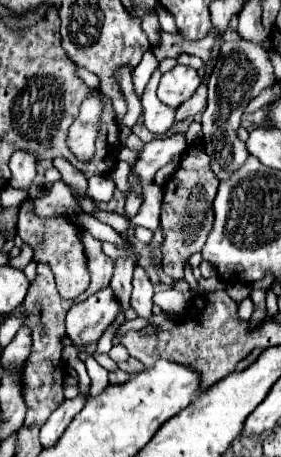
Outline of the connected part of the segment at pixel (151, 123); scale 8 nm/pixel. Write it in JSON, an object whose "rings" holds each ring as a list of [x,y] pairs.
{"rings":[[[156,68],[152,78],[150,78],[150,82],[148,82],[148,86],[146,86],[146,90],[144,90],[144,96],[142,96],[144,124],[154,134],[164,134],[174,122],[174,108],[168,108],[156,96],[156,88],[158,88],[160,76],[162,76],[162,72]]]}

